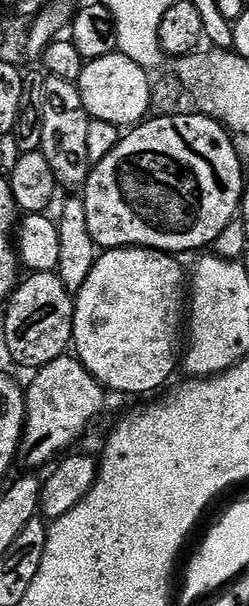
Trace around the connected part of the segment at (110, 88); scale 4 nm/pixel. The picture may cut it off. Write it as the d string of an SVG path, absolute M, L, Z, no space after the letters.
M114 53L86 62L83 73L76 83L83 97L83 105L90 119L111 121L111 125L122 129L132 128L150 114L151 76L144 67L135 65L131 57Z

